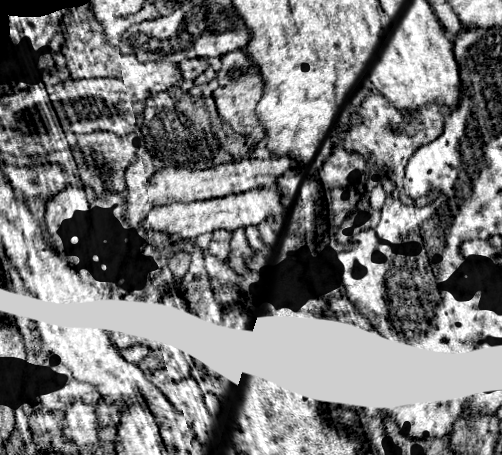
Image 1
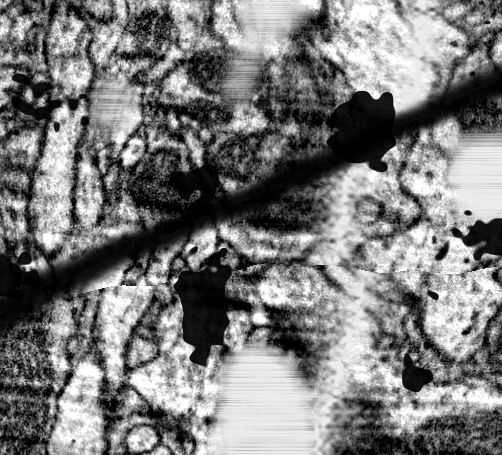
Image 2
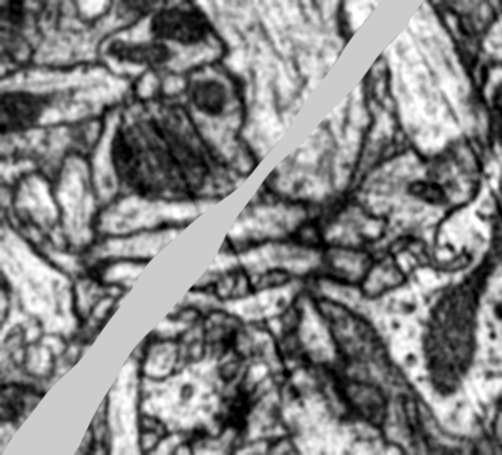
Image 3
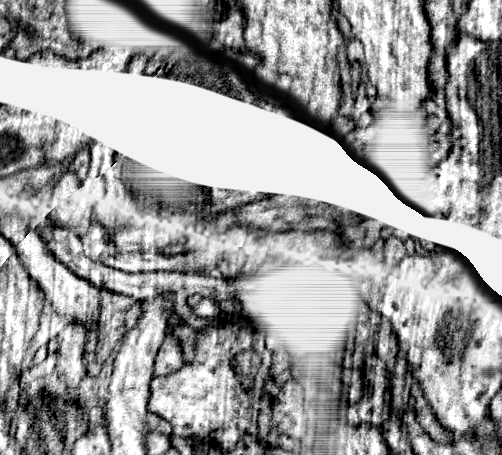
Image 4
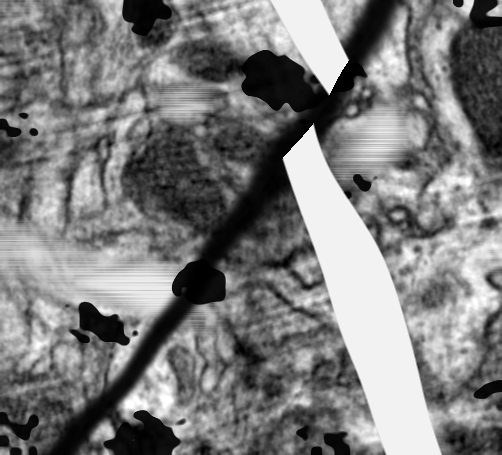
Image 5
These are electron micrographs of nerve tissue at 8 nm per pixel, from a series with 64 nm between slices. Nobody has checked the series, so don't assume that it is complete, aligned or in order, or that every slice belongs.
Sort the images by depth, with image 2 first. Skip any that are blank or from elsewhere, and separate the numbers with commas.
2, 5, 4, 3, 1

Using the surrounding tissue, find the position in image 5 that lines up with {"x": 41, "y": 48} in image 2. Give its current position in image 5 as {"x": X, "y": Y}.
{"x": 54, "y": 36}

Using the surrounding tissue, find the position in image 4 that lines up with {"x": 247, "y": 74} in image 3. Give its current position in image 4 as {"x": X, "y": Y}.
{"x": 258, "y": 53}

